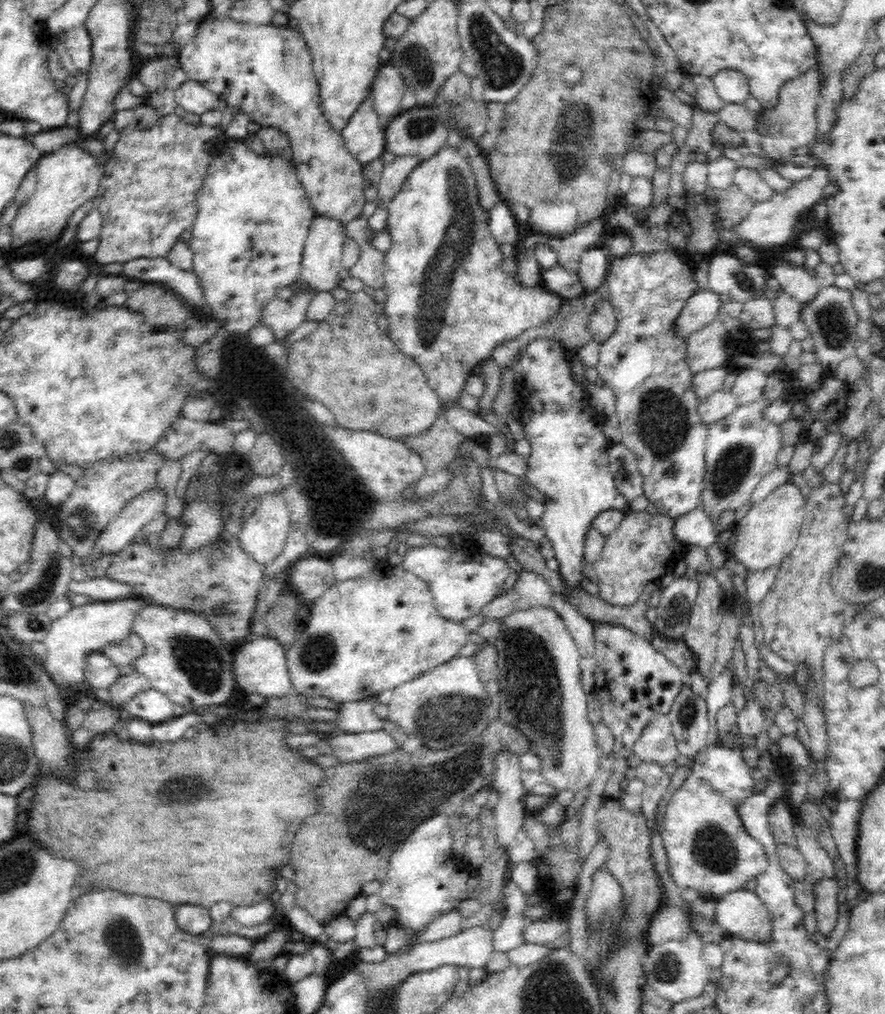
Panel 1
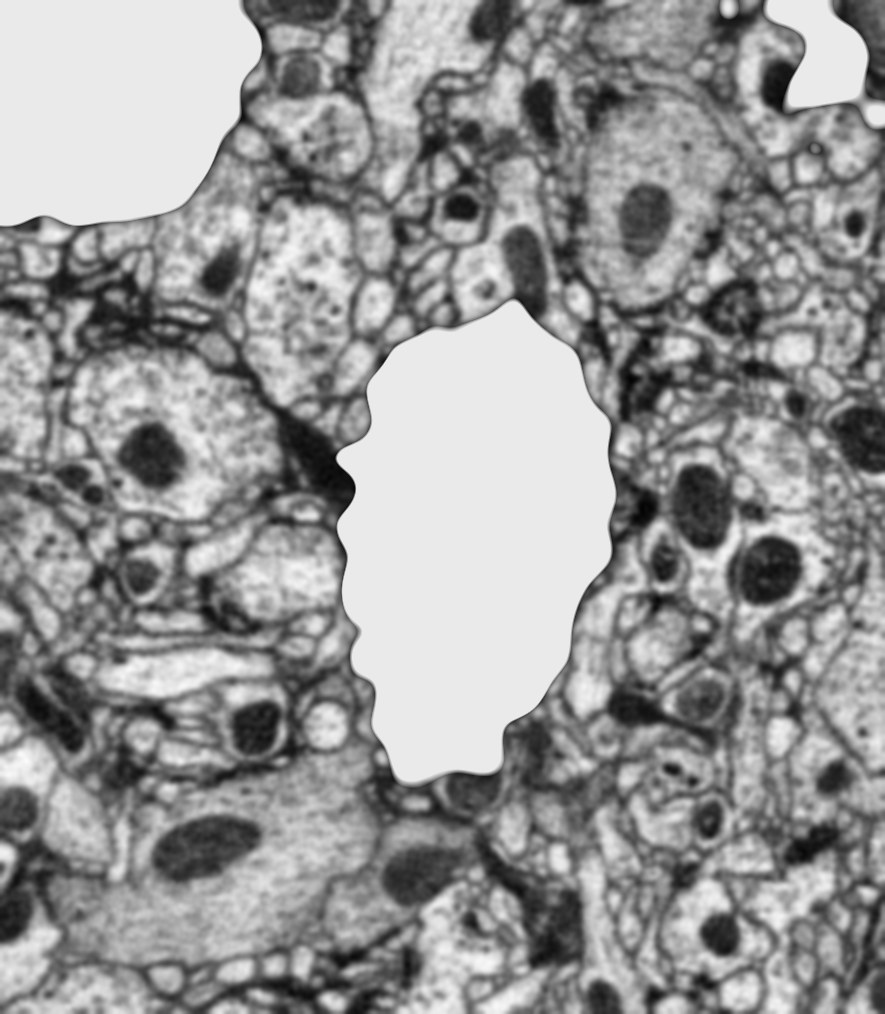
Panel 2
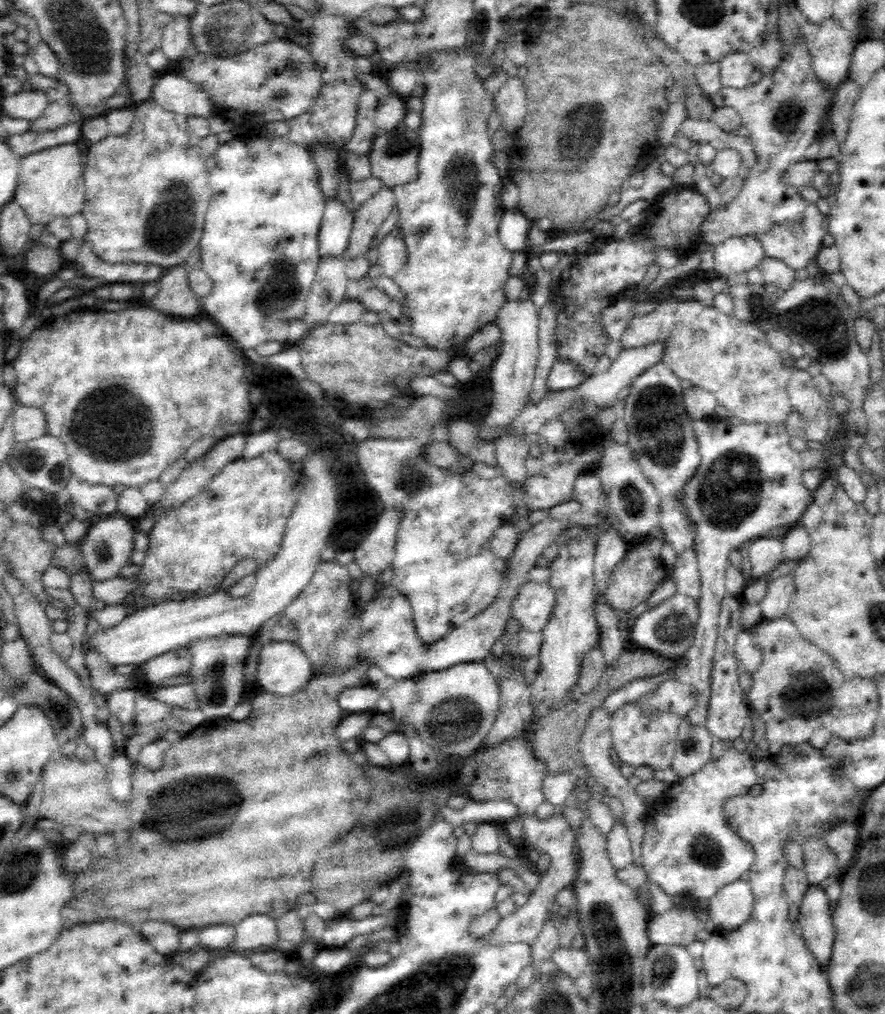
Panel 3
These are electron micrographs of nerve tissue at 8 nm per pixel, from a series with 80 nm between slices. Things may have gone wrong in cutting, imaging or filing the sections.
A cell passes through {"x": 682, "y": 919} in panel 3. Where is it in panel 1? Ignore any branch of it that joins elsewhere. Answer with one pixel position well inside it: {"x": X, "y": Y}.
{"x": 670, "y": 923}

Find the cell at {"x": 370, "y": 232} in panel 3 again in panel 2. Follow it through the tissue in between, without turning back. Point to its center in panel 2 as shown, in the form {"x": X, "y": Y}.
{"x": 434, "y": 267}

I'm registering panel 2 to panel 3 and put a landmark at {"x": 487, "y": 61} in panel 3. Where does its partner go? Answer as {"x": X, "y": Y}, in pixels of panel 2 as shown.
{"x": 547, "y": 134}

